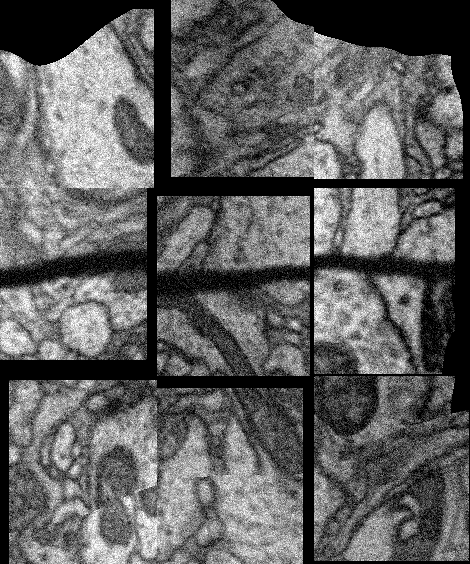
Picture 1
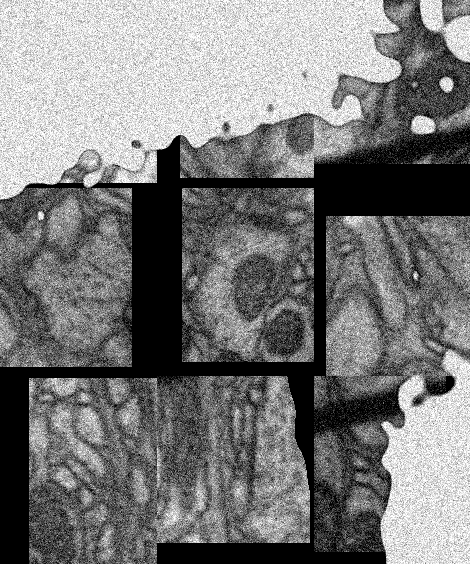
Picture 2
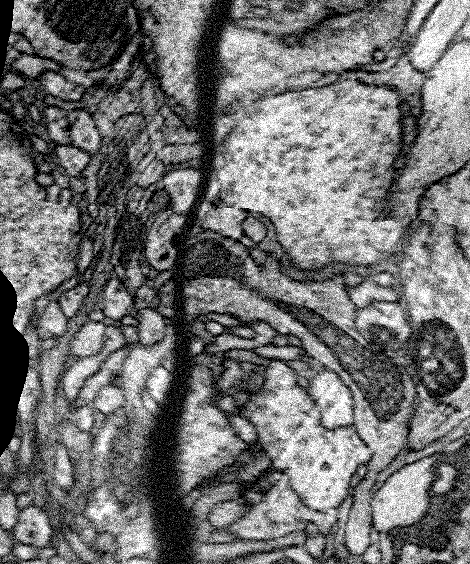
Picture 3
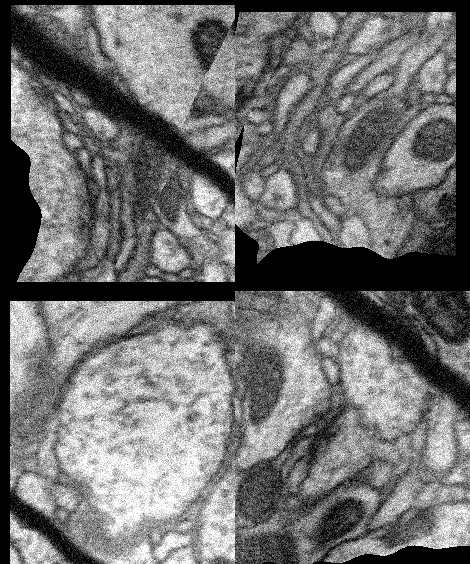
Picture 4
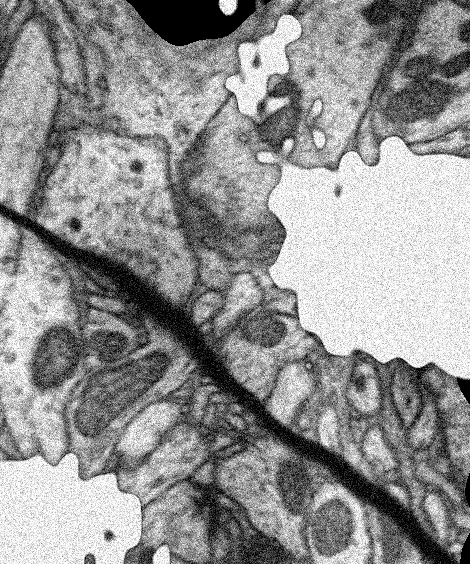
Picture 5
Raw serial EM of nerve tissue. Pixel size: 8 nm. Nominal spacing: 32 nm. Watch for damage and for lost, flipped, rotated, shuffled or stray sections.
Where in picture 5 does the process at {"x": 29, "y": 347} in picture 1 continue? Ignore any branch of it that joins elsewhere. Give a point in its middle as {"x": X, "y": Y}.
{"x": 365, "y": 394}

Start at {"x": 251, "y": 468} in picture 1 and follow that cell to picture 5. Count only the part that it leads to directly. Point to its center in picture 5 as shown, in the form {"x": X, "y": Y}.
{"x": 145, "y": 434}

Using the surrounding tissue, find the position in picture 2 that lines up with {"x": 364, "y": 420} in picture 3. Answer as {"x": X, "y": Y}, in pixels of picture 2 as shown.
{"x": 32, "y": 237}

